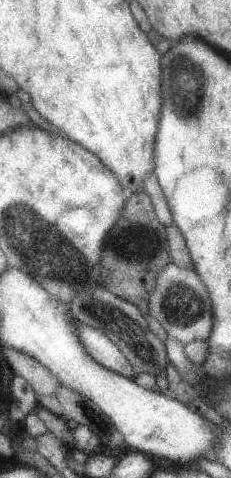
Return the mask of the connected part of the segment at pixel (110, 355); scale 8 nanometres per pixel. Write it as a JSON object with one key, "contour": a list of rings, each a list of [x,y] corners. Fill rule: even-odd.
{"contour":[[[78,320],[77,323],[79,324],[79,331],[81,332],[82,340],[89,348],[90,354],[94,355],[94,358],[97,358],[98,362],[101,362],[104,366],[107,366],[112,370],[118,371],[120,374],[126,375],[127,377],[133,379],[137,378],[137,368],[133,365],[133,362],[128,358],[128,356],[126,356],[126,353],[122,350],[122,347],[113,338],[110,338],[109,335],[106,334],[106,331],[94,328],[93,326],[87,325],[86,323],[80,323]]]}

